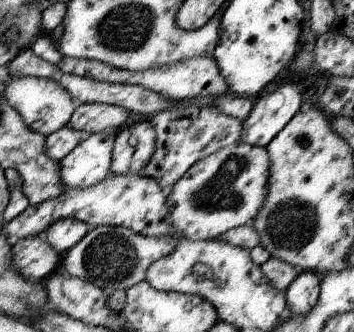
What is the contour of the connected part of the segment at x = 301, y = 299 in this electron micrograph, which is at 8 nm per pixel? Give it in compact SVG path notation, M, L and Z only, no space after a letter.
M309 270L298 275L285 291L292 315L307 315L319 303L322 276Z

